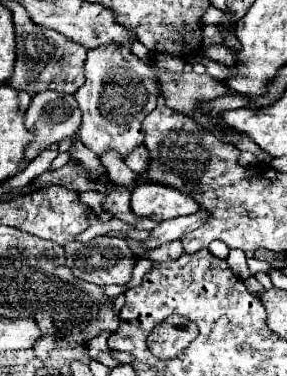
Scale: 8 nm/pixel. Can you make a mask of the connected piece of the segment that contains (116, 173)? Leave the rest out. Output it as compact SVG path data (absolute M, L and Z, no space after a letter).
M107 153L107 157L101 157L101 163L107 167L107 175L127 189L133 189L137 185L137 175L125 165L125 161L115 153Z

